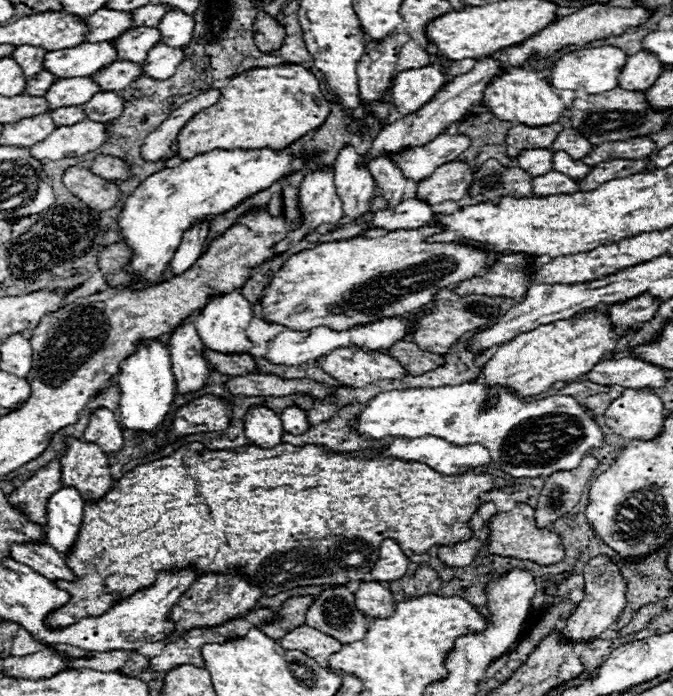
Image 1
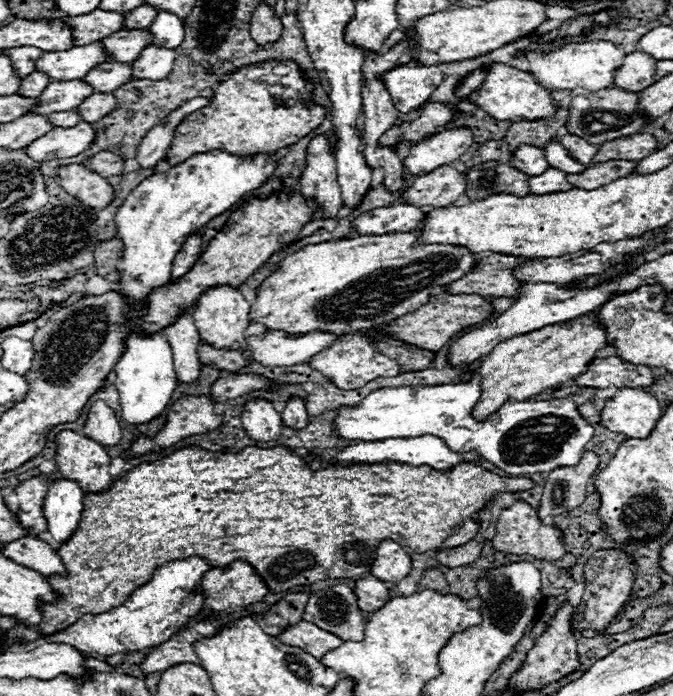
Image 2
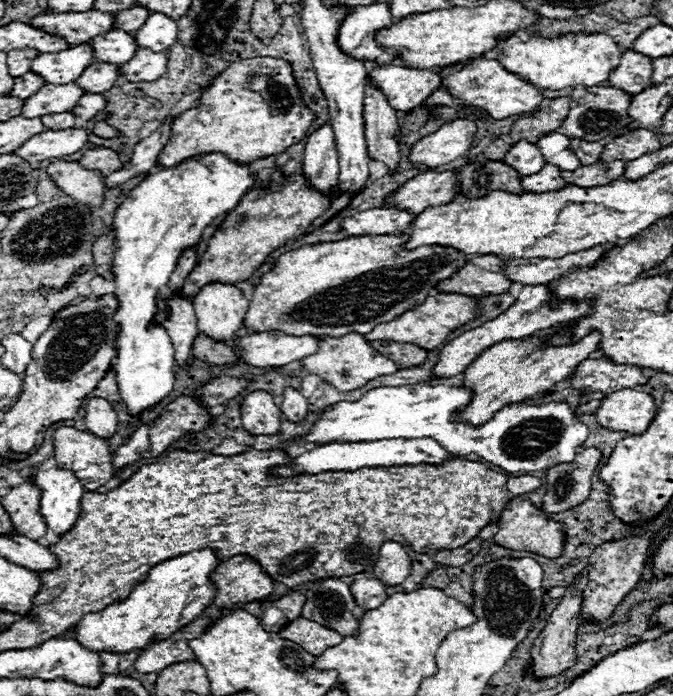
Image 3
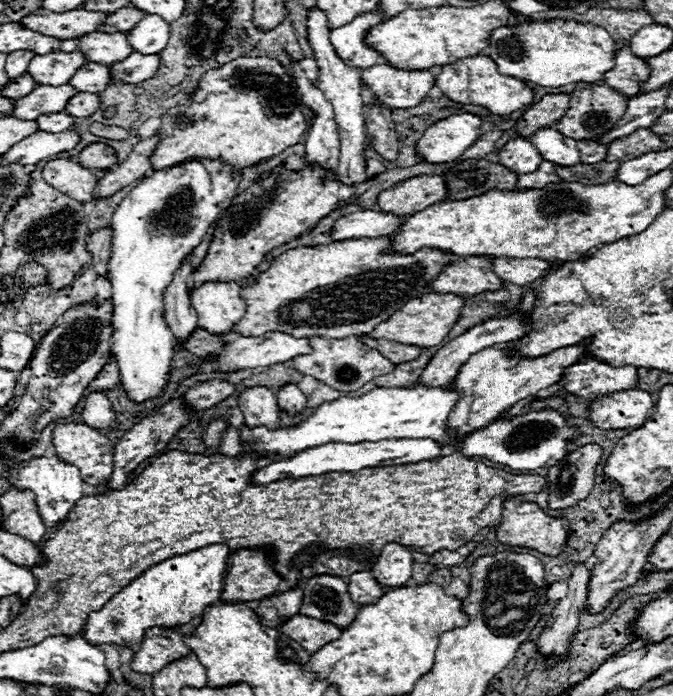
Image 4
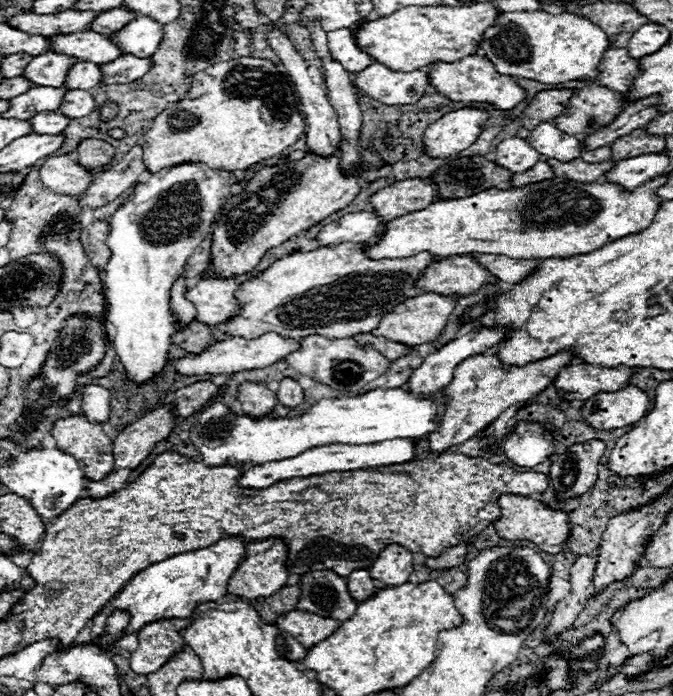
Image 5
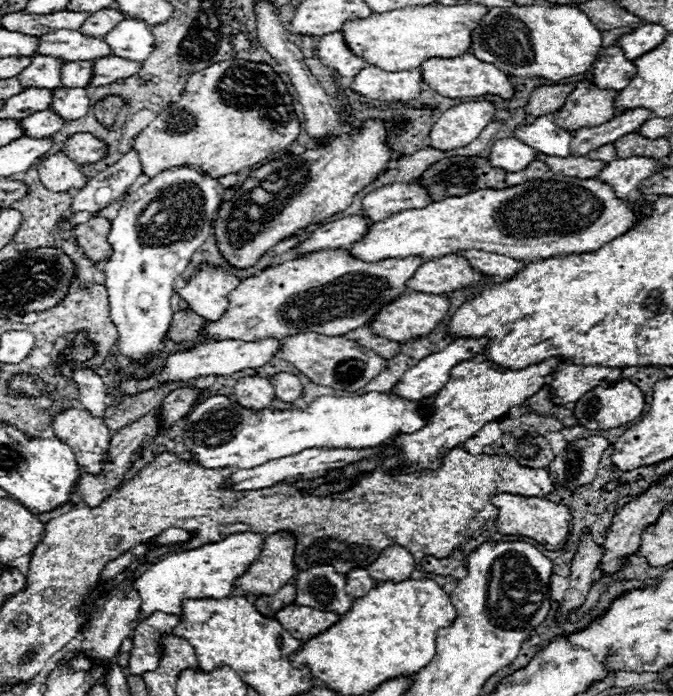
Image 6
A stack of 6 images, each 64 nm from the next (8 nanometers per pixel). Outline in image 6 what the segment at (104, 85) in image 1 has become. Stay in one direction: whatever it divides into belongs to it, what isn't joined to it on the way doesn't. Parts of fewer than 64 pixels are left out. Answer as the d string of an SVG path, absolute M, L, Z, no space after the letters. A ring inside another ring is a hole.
M92 62L66 64L62 68L62 86L64 88L88 88L92 80Z

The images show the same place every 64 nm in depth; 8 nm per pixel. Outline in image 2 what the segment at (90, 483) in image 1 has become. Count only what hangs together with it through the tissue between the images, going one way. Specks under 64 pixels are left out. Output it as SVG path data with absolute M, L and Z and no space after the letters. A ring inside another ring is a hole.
M64 430L56 436L56 444L56 464L62 478L74 480L84 494L100 494L110 488L110 456L98 442L72 430Z

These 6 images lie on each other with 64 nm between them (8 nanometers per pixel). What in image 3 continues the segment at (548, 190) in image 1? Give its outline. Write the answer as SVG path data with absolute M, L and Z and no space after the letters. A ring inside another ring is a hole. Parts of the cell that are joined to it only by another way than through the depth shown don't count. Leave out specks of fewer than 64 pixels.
M546 164L538 174L524 176L524 188L528 192L550 192L550 190L560 190L564 186L566 182L560 176L560 170L552 164Z

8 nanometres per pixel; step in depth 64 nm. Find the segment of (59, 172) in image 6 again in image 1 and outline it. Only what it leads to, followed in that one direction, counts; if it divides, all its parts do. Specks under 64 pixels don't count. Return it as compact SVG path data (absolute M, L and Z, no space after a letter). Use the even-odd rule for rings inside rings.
M80 166L68 168L64 174L64 186L96 212L114 208L122 196L120 188L114 182L108 182L98 174L92 174L88 168Z

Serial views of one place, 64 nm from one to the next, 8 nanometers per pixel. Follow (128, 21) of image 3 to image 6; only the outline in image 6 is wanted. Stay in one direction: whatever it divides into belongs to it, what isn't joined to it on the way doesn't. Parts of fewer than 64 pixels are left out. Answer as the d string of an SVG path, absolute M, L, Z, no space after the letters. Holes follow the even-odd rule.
M108 8L108 12L96 12L90 14L88 20L82 24L80 32L84 32L86 36L106 36L112 28L116 28L116 24L120 24L126 18L124 12Z

